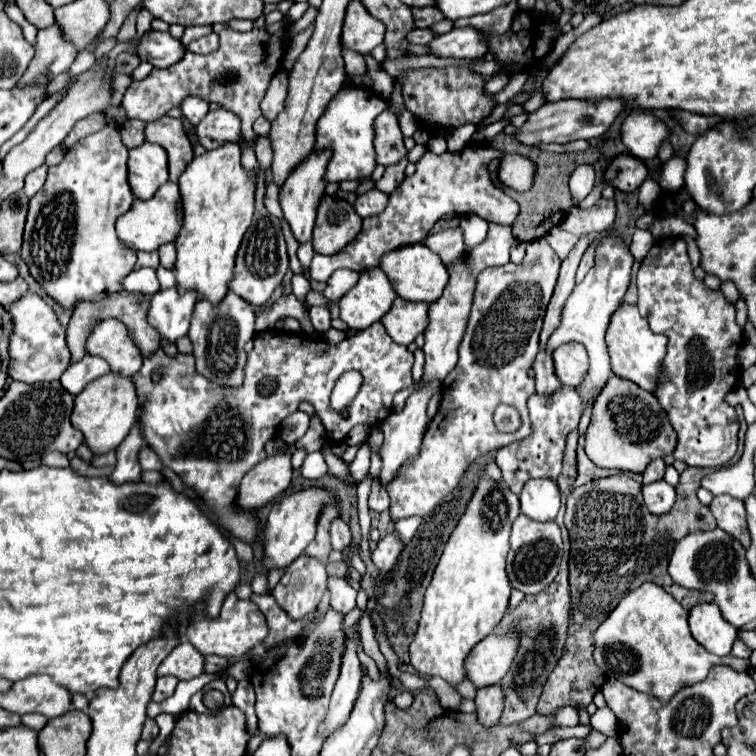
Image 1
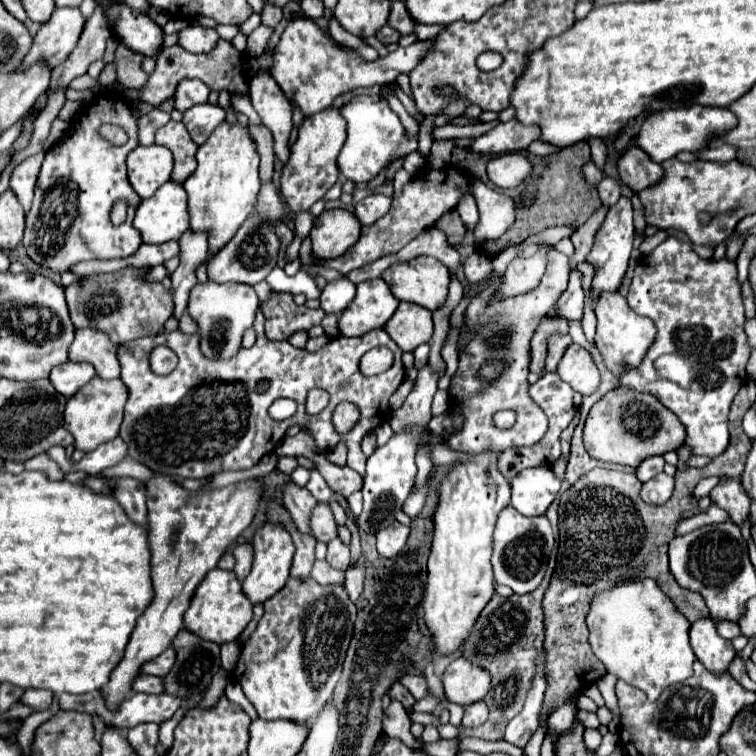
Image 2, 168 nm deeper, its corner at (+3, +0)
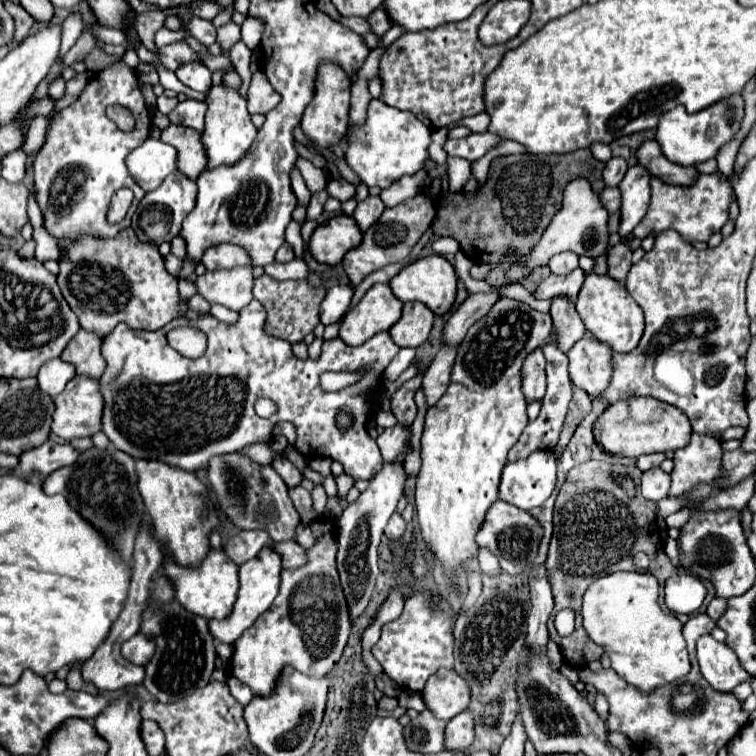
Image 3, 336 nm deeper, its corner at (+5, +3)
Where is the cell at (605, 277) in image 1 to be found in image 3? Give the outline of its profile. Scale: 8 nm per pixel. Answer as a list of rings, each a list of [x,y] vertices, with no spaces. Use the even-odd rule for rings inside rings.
[[[635,164],[627,170],[623,182],[619,184],[621,190],[621,222],[619,222],[619,236],[627,238],[633,228],[647,212],[649,204],[649,176],[647,172]]]

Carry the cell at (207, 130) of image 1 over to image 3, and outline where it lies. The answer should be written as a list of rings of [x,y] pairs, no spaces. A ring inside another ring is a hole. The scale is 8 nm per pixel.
[[[183,100],[177,104],[177,108],[169,114],[169,120],[179,126],[189,126],[197,132],[203,132],[205,124],[205,114],[207,114],[207,104],[199,100]]]

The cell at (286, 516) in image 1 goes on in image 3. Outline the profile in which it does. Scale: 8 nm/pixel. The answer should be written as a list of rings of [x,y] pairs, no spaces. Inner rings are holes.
[[[263,546],[261,552],[253,560],[249,560],[247,564],[241,564],[239,566],[239,584],[241,586],[237,592],[235,608],[227,620],[211,620],[209,622],[211,634],[217,640],[227,642],[227,644],[231,644],[235,638],[239,638],[257,620],[257,616],[263,614],[273,604],[273,600],[277,598],[279,584],[281,584],[281,570],[283,570],[281,554],[275,552],[271,546]]]

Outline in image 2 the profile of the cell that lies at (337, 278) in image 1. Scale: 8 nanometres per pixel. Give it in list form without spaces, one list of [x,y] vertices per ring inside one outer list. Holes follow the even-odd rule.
[[[337,279],[333,283],[327,283],[327,287],[319,297],[321,309],[325,313],[335,313],[335,315],[343,313],[353,299],[355,299],[355,285],[349,279]]]

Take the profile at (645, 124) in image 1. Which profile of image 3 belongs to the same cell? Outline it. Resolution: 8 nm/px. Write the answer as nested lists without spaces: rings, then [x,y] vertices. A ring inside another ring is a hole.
[[[741,94],[729,96],[727,100],[721,100],[719,104],[713,104],[711,108],[705,108],[695,114],[687,114],[683,106],[677,106],[663,114],[657,124],[655,140],[661,146],[661,152],[675,164],[681,166],[693,166],[697,162],[705,162],[709,158],[715,158],[717,150],[733,138],[733,134],[739,130],[743,120],[743,98]],[[713,132],[713,136],[709,134]]]

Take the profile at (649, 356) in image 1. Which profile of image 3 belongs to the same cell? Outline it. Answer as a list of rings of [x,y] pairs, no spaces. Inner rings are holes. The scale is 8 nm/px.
[[[589,274],[585,278],[585,284],[577,296],[577,312],[579,312],[585,328],[597,340],[611,344],[613,352],[631,352],[643,336],[645,320],[643,320],[643,312],[641,312],[639,304],[627,294],[623,282],[617,282],[611,276]]]

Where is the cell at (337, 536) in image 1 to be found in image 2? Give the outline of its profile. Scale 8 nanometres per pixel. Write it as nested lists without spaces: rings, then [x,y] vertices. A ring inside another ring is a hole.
[[[317,503],[317,507],[313,507],[313,515],[311,515],[309,527],[311,527],[311,535],[317,541],[327,543],[333,537],[337,537],[337,523],[335,523],[333,513],[331,513],[327,503]]]

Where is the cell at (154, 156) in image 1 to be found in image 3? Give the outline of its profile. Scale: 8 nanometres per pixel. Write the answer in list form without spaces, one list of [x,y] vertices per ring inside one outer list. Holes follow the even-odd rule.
[[[147,138],[131,156],[127,156],[127,168],[131,178],[145,190],[155,190],[177,166],[177,150],[157,138]]]

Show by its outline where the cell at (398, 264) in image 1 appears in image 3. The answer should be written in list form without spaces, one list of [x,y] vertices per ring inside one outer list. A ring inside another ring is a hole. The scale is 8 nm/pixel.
[[[431,254],[431,256],[425,256],[425,258],[419,258],[419,260],[411,262],[397,276],[393,276],[391,290],[395,292],[395,296],[401,302],[419,300],[419,302],[427,304],[427,308],[431,308],[431,312],[441,316],[453,306],[455,292],[457,292],[457,274],[455,274],[455,268],[443,256]]]

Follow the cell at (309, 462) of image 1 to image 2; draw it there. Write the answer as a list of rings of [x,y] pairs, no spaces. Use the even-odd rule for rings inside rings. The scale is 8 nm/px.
[[[311,471],[311,479],[309,479],[307,487],[309,487],[311,495],[313,495],[317,501],[321,501],[321,503],[329,503],[329,499],[333,497],[331,487],[327,485],[327,481],[323,479],[323,475],[321,475],[319,471]]]

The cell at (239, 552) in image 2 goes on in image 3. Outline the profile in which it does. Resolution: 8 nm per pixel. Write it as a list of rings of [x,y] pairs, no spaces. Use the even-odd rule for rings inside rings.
[[[241,530],[233,538],[229,538],[223,546],[223,552],[237,564],[245,564],[247,560],[253,560],[263,548],[263,544],[269,544],[271,538],[263,530]]]

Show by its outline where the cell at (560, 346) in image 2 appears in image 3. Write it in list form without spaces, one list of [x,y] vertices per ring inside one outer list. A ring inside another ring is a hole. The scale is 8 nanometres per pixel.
[[[553,298],[551,316],[553,316],[553,330],[549,338],[557,344],[561,352],[569,352],[569,348],[579,338],[583,338],[585,332],[585,326],[575,310],[575,304],[567,298]]]

